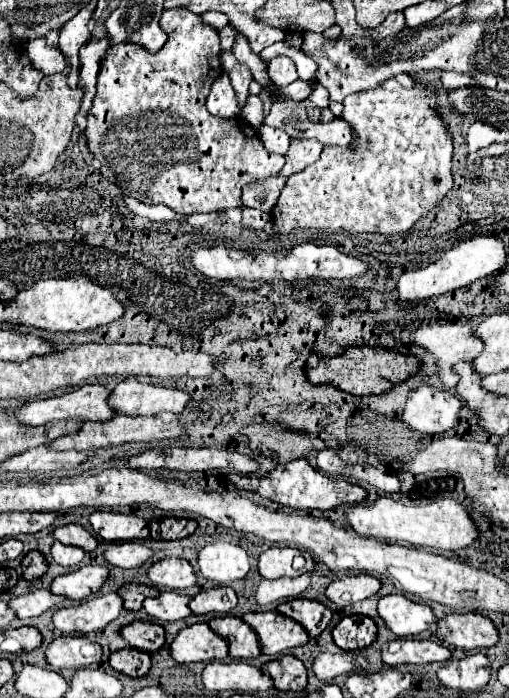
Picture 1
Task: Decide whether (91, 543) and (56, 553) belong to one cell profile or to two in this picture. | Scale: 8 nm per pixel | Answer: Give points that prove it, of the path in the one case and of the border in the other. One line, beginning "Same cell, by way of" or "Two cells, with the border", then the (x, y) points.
Two cells, with the border (56, 540), (60, 541), (61, 543), (64, 543), (65, 545), (80, 547), (81, 549), (83, 549), (83, 551), (86, 552)

